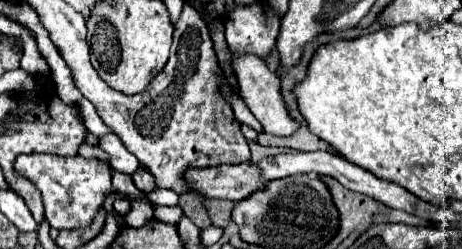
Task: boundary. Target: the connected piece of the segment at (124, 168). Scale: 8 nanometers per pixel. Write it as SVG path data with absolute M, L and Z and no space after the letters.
M106 134L100 138L100 148L106 150L110 154L110 166L122 174L132 176L138 170L138 162L136 156L132 156L126 146L120 142L120 138L116 138L116 134Z

